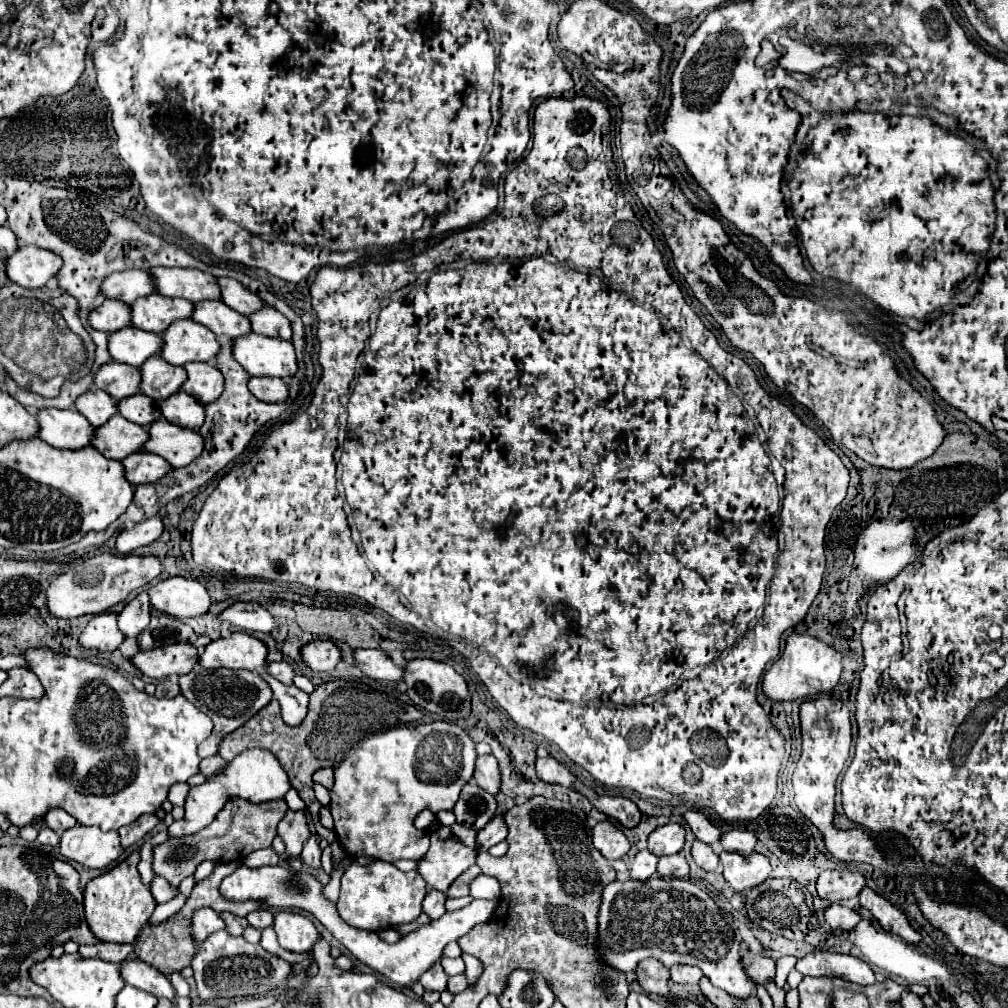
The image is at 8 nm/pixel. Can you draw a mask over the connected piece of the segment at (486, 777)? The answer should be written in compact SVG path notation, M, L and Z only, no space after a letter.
M480 755L478 757L474 779L490 795L496 795L500 791L500 767L498 767L498 761L494 755Z

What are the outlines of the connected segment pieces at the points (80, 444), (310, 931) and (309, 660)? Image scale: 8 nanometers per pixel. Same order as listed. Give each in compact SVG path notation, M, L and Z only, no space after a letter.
M44 409L38 413L40 439L62 449L84 449L92 445L96 427L76 409Z
M280 911L274 917L274 931L278 935L278 943L294 953L310 951L318 931L310 919L294 911Z
M314 639L310 643L306 643L300 649L302 661L312 669L312 671L332 671L340 657L340 649L330 641L330 639Z

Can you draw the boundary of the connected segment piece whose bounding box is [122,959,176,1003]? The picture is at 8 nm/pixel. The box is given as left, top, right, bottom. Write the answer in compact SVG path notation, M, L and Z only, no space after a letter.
M132 959L122 965L122 977L128 985L142 989L146 993L152 993L158 999L168 999L176 1003L176 991L168 977L160 973L158 969L152 969L152 965L144 965L140 959Z

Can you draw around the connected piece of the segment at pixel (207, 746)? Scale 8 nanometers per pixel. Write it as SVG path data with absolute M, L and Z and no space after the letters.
M234 669L190 671L188 675L180 677L180 689L182 689L182 695L192 705L196 705L202 713L206 713L214 723L212 735L198 745L198 755L202 759L218 755L220 741L228 733L240 729L240 725L244 725L248 719L252 719L272 699L272 689L268 687L268 683L258 673L252 673L248 669L240 669L240 671L234 671Z

